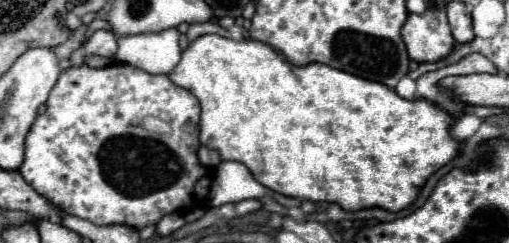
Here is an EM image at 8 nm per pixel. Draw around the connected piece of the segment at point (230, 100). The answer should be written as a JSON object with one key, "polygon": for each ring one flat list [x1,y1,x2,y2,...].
{"polygon":[[207,34,197,38,195,42,189,44,189,48,183,52,181,62,173,68,173,72,169,74,169,78,189,90,191,94,195,94,201,102,201,134,199,140,203,146,207,148,215,148,221,154,221,160,235,160,245,164,253,178,259,180,263,186,285,194,285,196,293,196,299,200,311,200,311,202,333,202,339,204,343,210,355,212,355,210,363,210,363,208,383,208,389,212,399,212,407,206,411,206,423,184,445,164,449,164,457,154,459,154,459,146,461,142,453,140,449,134,449,128,453,124,453,116,445,110,441,110,437,104,433,102,425,102,423,98,419,100,405,100,401,98,395,90,387,88,381,82,373,82,373,80,365,80,359,76,353,76,349,72,331,68,327,64,309,64,309,66,295,66,291,62,287,62,287,58,273,50,269,44,263,42,255,42,255,40,243,40,243,42,235,42,231,38,223,38,217,34]]}

